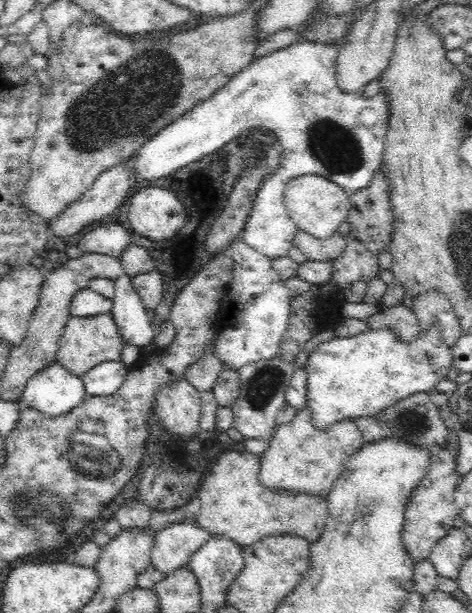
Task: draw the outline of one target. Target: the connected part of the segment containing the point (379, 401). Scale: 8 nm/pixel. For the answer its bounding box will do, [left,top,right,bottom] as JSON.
[305,320,452,431]

